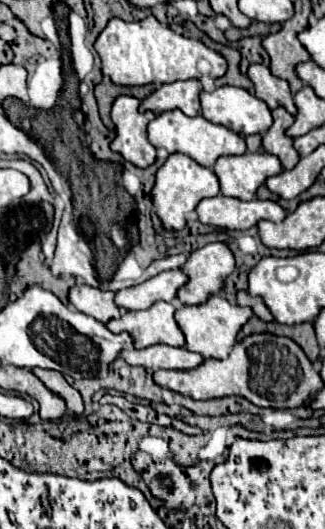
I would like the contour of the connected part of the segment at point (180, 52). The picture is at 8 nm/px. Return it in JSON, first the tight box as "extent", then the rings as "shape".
{"extent":[95,16,227,87],"shape":[[[155,16],[137,20],[137,22],[125,22],[121,18],[111,18],[103,32],[95,40],[95,50],[101,58],[101,72],[103,76],[111,78],[113,84],[119,86],[143,86],[153,84],[159,87],[175,80],[189,80],[189,78],[201,78],[201,72],[197,70],[197,60],[205,58],[213,66],[213,78],[219,78],[227,72],[227,60],[209,50],[203,42],[185,38],[175,34],[171,28],[157,22]]]}

